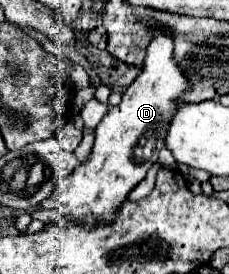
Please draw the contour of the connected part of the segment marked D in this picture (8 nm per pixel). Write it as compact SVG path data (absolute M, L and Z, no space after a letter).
M155 36L147 46L147 56L139 76L123 92L121 104L111 106L99 122L89 162L81 164L71 176L57 183L49 200L43 200L37 208L57 208L61 216L83 224L113 220L117 206L157 162L159 150L165 146L169 122L183 104L179 98L189 88L191 84L175 60L173 40L169 36Z

